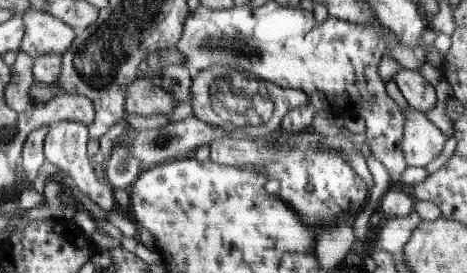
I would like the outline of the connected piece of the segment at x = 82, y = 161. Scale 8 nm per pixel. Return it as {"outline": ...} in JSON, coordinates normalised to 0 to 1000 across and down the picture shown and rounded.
{"outline":[[[133,436],[118,458],[109,458],[94,509],[94,582],[131,623],[135,637],[148,637],[156,663],[165,670],[169,696],[191,729],[201,736],[218,769],[233,777],[255,762],[244,725],[244,696],[233,670],[216,670],[208,659],[201,608],[191,590],[186,568],[186,524],[191,524],[188,462],[173,447]]]}

